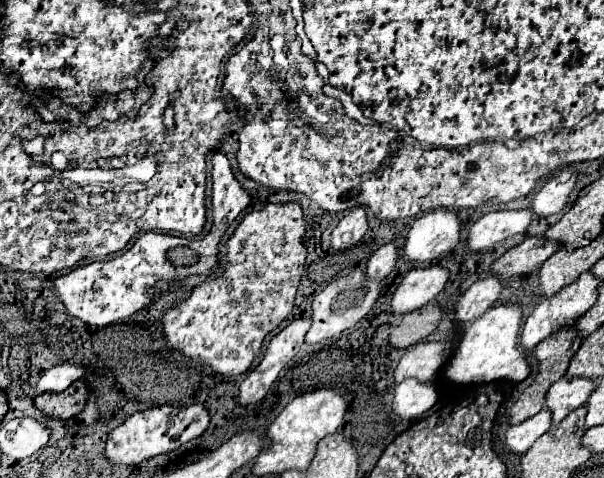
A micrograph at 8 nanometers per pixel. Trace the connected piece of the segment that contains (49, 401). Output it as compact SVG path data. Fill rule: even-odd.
M77 380L67 390L39 394L33 402L37 410L41 410L45 416L55 420L69 420L83 410L85 400L87 400L87 386L83 380Z

